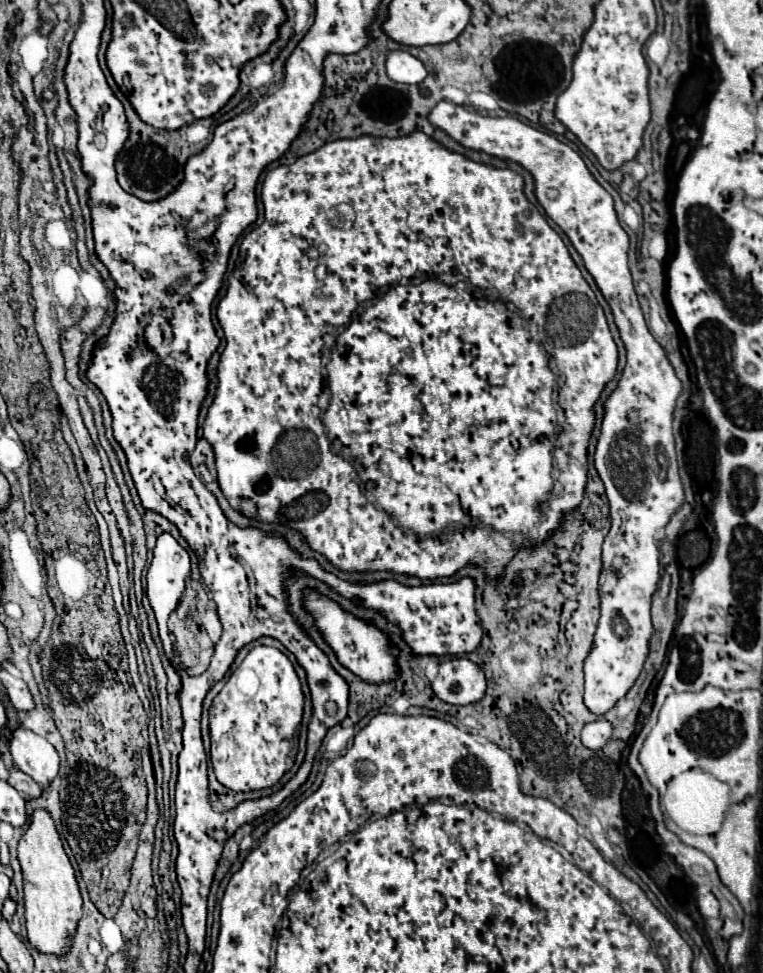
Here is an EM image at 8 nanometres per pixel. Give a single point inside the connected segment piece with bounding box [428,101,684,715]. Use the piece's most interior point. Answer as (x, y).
(636, 455)

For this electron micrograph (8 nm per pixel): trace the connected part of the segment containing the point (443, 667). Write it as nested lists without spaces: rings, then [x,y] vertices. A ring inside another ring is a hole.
[[[452,657],[440,663],[432,689],[444,703],[478,703],[486,693],[486,675],[478,663],[472,663],[466,657]]]

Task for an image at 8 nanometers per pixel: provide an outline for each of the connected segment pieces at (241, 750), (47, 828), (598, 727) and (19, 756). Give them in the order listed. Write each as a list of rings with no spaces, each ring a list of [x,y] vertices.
[[[254,647],[210,707],[210,757],[216,779],[232,791],[266,789],[278,783],[294,765],[302,711],[304,693],[292,661],[274,647]]]
[[[38,809],[34,811],[30,825],[20,839],[18,859],[24,873],[24,907],[30,945],[46,955],[66,955],[78,921],[82,919],[82,895],[76,881],[74,867],[64,851],[62,839],[56,831],[52,817]]]
[[[606,719],[586,723],[582,729],[582,743],[588,749],[602,749],[610,737],[612,737],[612,723]]]
[[[18,727],[10,741],[10,753],[14,757],[14,767],[30,775],[38,785],[48,787],[58,775],[60,757],[56,749],[40,735]]]

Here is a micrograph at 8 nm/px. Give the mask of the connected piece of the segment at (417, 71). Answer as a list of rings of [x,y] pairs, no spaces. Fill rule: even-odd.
[[[402,49],[386,57],[386,73],[396,83],[422,83],[428,77],[426,65]]]

